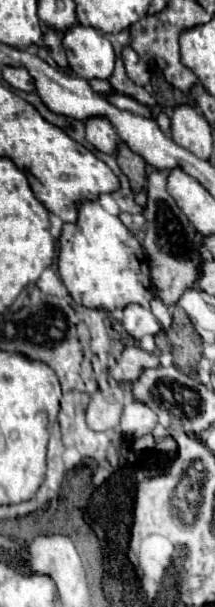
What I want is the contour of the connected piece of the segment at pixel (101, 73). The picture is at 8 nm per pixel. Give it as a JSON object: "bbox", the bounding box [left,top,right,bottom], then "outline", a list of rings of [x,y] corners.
{"bbox":[63,24,115,80],"outline":[[[75,24],[63,32],[63,48],[71,70],[85,80],[107,80],[115,66],[111,42],[95,28]]]}

